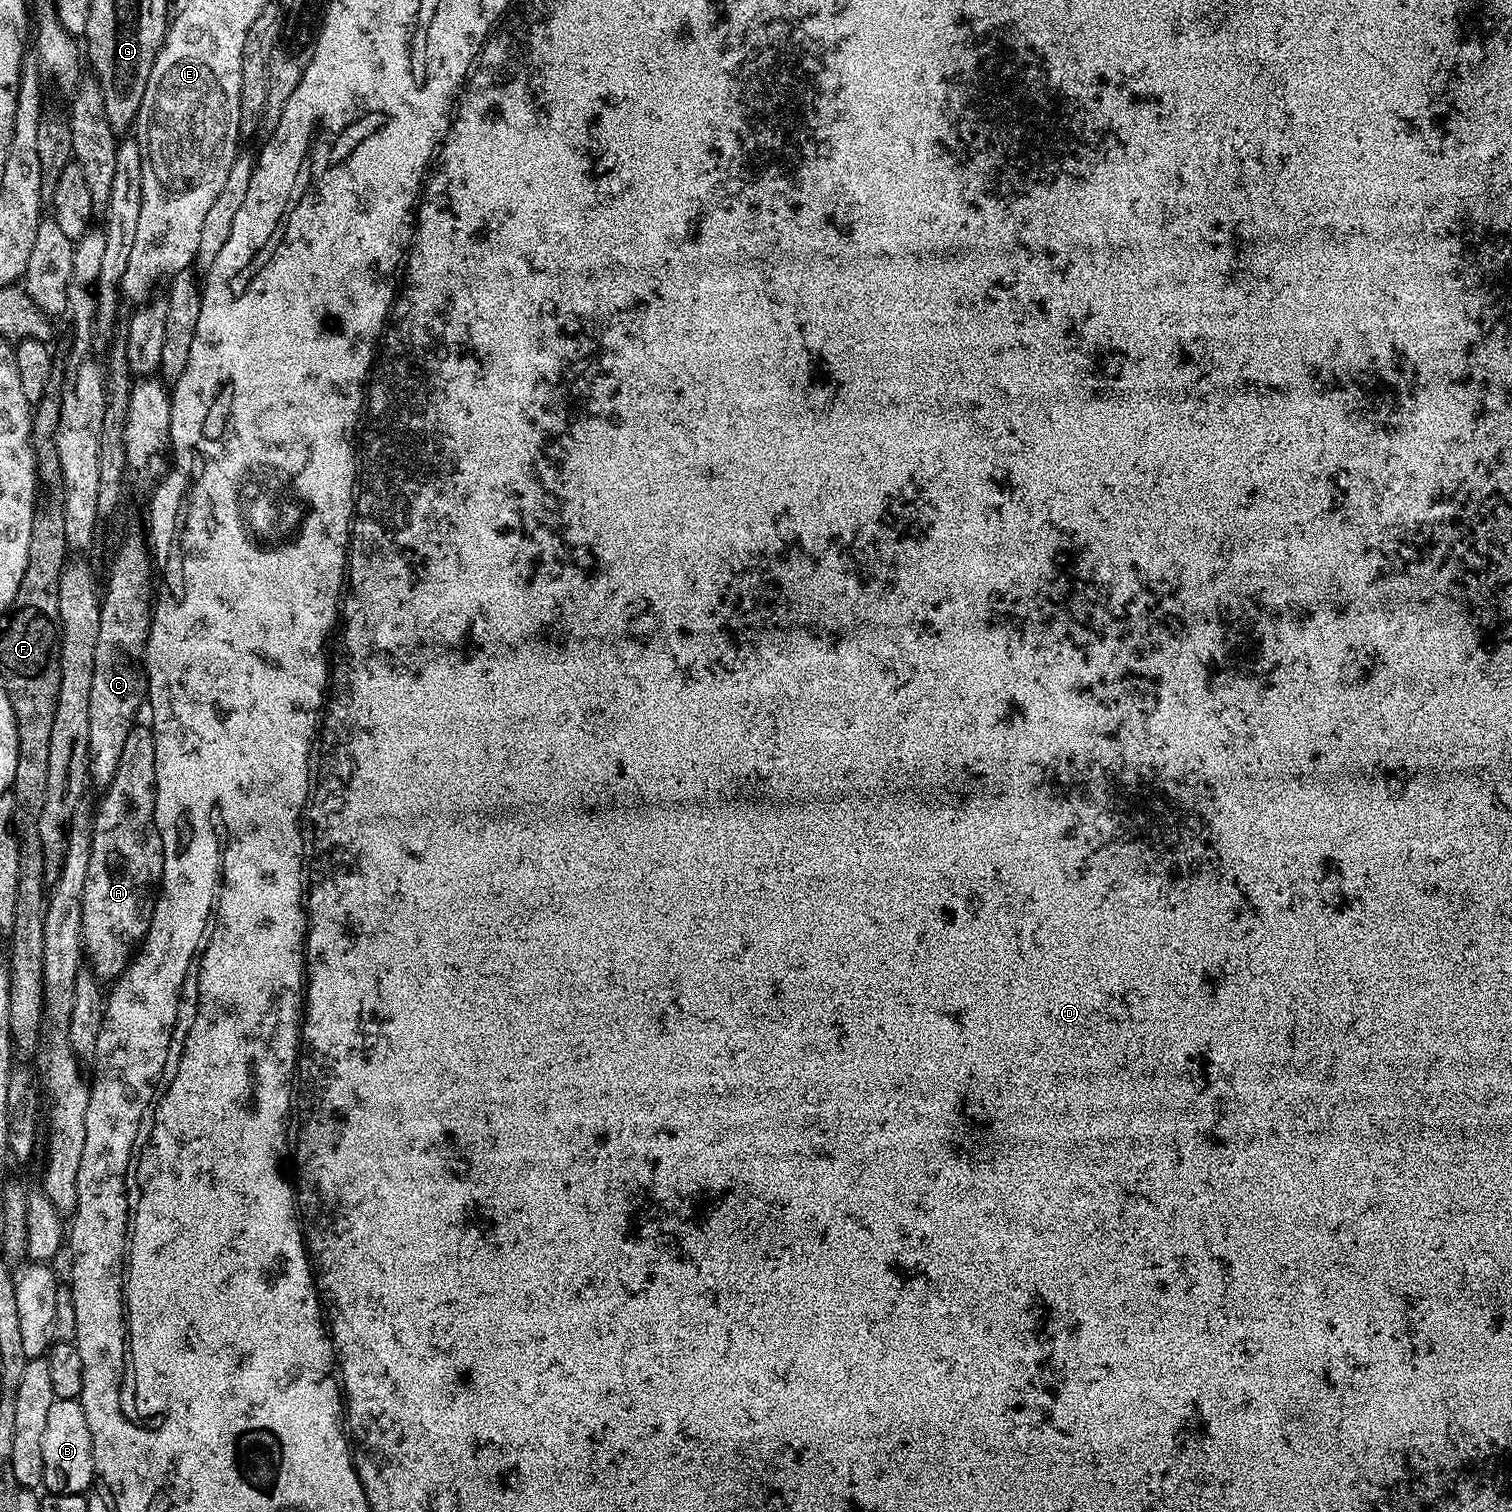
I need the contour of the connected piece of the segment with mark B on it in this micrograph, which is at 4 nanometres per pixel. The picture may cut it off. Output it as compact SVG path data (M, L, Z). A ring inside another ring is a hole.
M56 1400L50 1406L46 1421L46 1434L42 1437L42 1466L44 1467L43 1487L49 1493L74 1494L79 1496L87 1493L88 1487L93 1487L92 1474L92 1443L90 1442L90 1426L86 1426L86 1414L82 1410L79 1400Z

